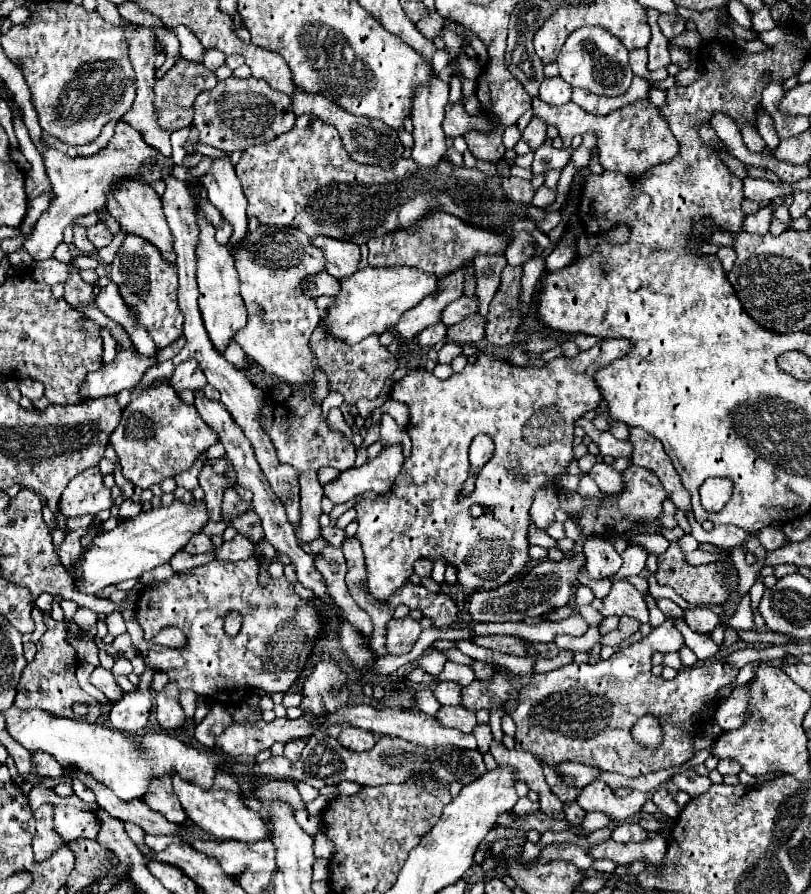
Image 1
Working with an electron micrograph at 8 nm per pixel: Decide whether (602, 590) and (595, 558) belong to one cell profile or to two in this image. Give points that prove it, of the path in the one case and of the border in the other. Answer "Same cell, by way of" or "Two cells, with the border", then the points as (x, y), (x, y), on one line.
Two cells, with the border (584, 566), (587, 571), (587, 576), (594, 581), (601, 580), (602, 578), (612, 578)

